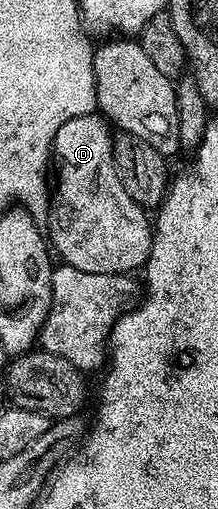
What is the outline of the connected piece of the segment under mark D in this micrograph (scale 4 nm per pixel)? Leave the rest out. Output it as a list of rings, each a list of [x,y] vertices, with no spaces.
[[[99,114],[69,118],[55,135],[53,160],[56,165],[59,163],[59,185],[53,188],[53,203],[45,217],[45,232],[54,255],[62,263],[89,274],[134,273],[134,268],[142,269],[146,265],[151,253],[152,221],[143,207],[125,194],[125,186],[115,178],[115,166],[111,162],[112,139],[108,121]]]

